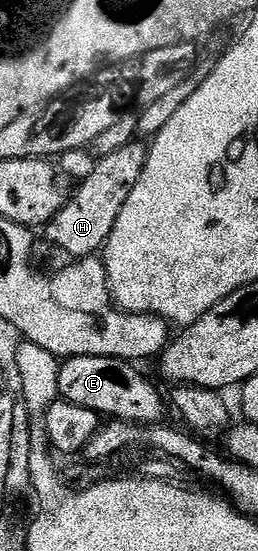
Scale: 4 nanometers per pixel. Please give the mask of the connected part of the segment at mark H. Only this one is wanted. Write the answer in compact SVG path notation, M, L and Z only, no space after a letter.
M131 142L124 148L97 159L90 178L79 181L76 193L65 199L56 219L46 225L48 240L56 248L61 248L68 258L83 258L99 253L104 243L114 230L114 222L118 222L118 214L122 214L122 206L126 198L130 198L130 190L142 178L144 163L148 157L148 148L138 142Z

